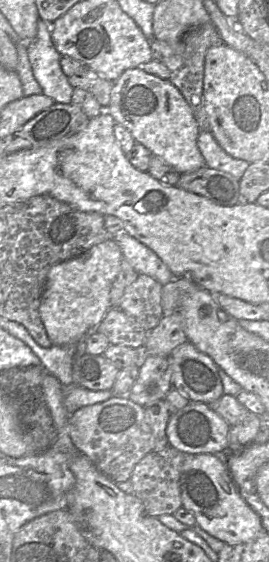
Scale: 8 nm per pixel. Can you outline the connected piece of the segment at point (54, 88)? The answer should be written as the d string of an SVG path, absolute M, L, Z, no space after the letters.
M39 20L36 38L27 43L27 49L34 77L43 95L56 103L70 104L74 88L61 68L62 55L52 42L50 23Z

